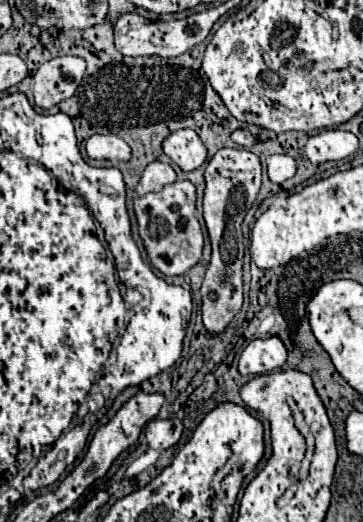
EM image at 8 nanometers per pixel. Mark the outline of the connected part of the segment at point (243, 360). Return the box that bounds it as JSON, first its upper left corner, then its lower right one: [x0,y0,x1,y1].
[238,337,286,375]

